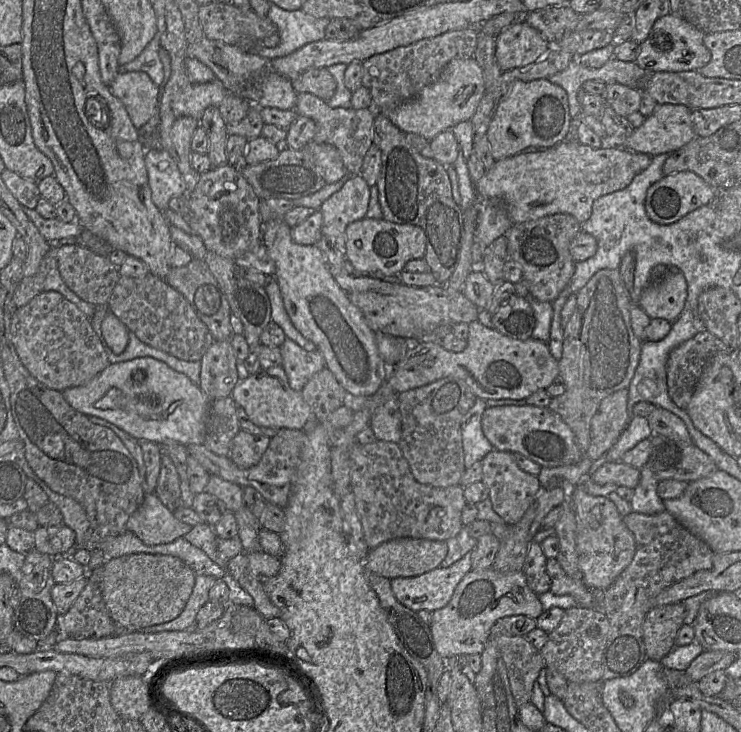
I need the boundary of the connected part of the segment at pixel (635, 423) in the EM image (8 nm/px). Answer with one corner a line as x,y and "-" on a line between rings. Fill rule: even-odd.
632,416
628,425
616,443
605,454
606,462
621,462
623,455
640,441
651,438
653,431
648,419
642,416

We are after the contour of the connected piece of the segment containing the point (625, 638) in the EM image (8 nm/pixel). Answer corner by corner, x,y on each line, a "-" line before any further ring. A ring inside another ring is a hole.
633,511
630,514
623,516
623,522
625,523
627,528
632,532
635,539
636,551
635,551
634,558
631,561
631,563
622,571
622,573
616,578
616,580
607,589
605,589
604,591
593,591
597,597
597,607
587,608
587,609
601,609
604,612
604,614
607,616
610,623
609,639
607,641
605,651
603,654
604,672
602,676
602,681
630,676
643,664
643,662
648,658
646,654
644,639
643,639
643,623
649,611
655,607
655,600
657,596
666,588
672,586
673,584
685,578
692,576
696,572
710,569
712,567
713,557
715,555
713,550
708,546
706,542
704,542
700,537
698,537
690,530
688,530
686,527
684,527
681,523
679,523
668,511
664,511
654,515
646,515

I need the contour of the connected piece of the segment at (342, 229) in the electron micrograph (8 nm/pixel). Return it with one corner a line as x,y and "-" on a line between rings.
354,175
348,179
343,187
332,194
320,207
323,216
321,234
326,237
345,256
345,235
347,226
357,220
366,217
370,200
370,186
360,175

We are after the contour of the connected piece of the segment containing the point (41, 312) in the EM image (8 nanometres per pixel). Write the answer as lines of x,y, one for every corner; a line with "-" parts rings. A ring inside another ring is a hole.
43,291
12,317
11,341
26,369
43,385
63,391
88,383
110,361
89,319
75,304
56,291

